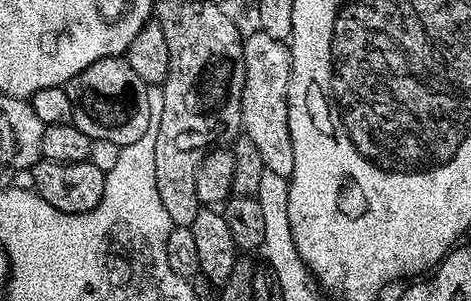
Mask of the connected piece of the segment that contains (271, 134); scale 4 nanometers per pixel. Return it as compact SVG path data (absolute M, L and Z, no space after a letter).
M254 32L243 41L245 83L241 129L259 147L259 156L263 156L265 168L275 172L275 176L287 179L295 168L295 148L291 148L291 128L287 116L292 63L290 47L285 42L275 40L275 36Z

